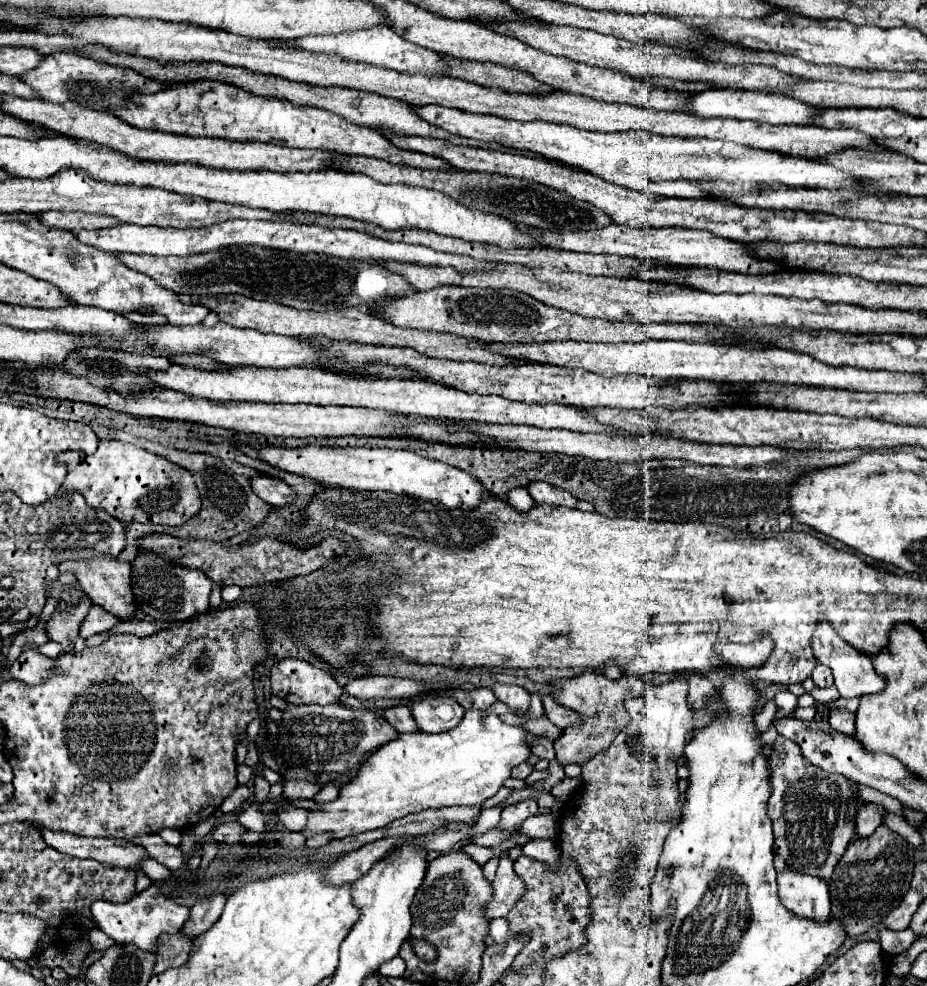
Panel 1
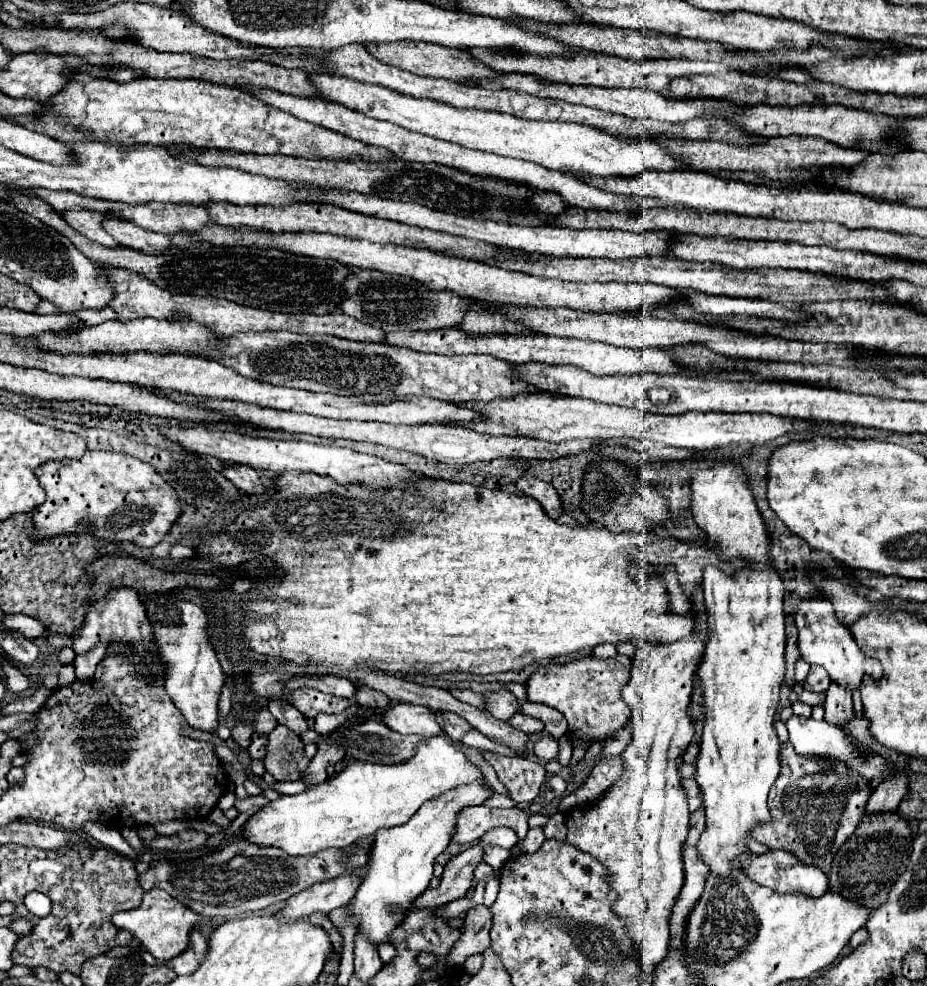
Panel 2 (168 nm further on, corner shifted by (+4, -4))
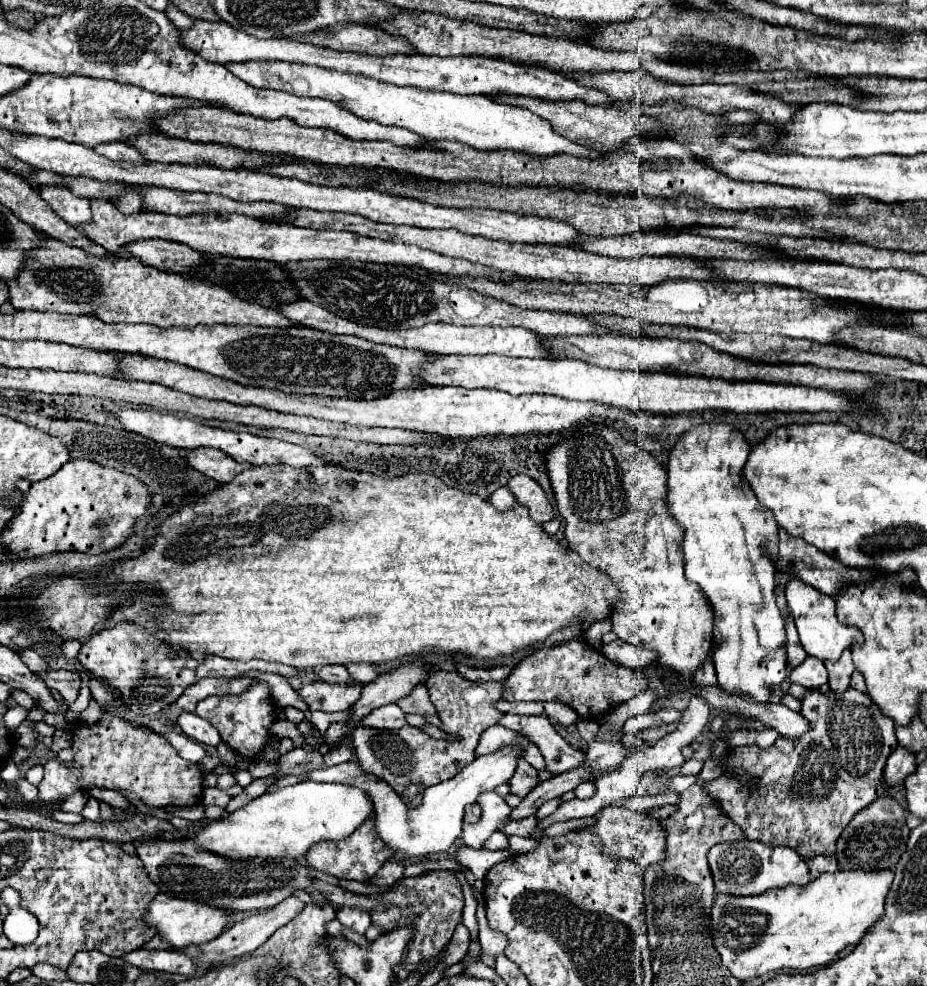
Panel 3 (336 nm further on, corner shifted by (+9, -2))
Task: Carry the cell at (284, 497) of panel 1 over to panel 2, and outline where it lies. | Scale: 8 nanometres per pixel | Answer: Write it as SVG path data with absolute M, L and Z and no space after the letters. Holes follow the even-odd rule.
M226 465L224 477L230 479L240 491L244 491L248 495L262 495L266 491L266 487L262 485L262 479L260 479L258 471L254 471L252 467Z

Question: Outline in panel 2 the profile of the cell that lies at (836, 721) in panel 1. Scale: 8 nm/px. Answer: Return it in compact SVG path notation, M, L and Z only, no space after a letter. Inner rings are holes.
M832 683L826 691L824 711L826 711L826 715L824 715L826 723L844 727L844 723L848 723L848 719L852 719L852 715L854 715L850 691L846 691L844 687Z

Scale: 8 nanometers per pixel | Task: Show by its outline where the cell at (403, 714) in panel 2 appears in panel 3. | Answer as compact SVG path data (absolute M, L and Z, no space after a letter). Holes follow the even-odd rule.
M383 705L375 711L371 711L367 717L363 717L363 727L373 727L373 729L401 729L407 725L405 713L395 705Z

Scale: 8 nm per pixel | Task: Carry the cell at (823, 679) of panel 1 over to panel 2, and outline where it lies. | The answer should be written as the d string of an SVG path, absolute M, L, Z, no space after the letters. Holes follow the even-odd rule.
M812 665L812 667L810 667L810 673L808 673L806 681L804 681L804 689L806 689L806 691L826 691L828 687L830 687L830 677L828 677L828 673L826 673L822 667Z

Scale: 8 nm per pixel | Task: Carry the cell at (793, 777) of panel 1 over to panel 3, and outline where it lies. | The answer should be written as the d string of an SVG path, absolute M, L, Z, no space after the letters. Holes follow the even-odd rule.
M807 689L801 699L801 715L809 721L811 729L791 741L789 737L779 737L771 747L763 749L757 745L735 747L735 757L731 757L731 765L739 765L739 769L751 773L751 777L759 777L757 789L749 791L739 787L733 777L719 777L705 785L705 791L719 801L721 809L741 825L747 839L755 839L755 827L761 833L757 841L765 845L783 845L795 849L803 859L811 859L817 855L835 855L835 841L839 833L847 827L847 823L871 801L885 793L887 783L883 781L883 769L887 757L897 747L895 723L889 717L883 717L875 703L867 693L859 693L855 689L845 689L843 693L821 693L819 689Z

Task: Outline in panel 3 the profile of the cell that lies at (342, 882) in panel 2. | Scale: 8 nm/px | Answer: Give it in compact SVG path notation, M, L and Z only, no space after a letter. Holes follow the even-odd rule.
M287 897L285 901L281 901L275 909L269 909L269 911L263 911L259 915L251 915L251 917L245 917L241 921L237 921L231 929L227 929L223 935L219 935L217 939L211 939L203 945L187 945L187 949L177 949L181 953L187 953L195 963L199 965L209 965L209 963L221 963L221 961L227 961L227 959L233 959L233 957L239 957L239 955L247 955L247 953L253 953L257 947L261 947L279 927L287 925L299 911L303 909L303 901L299 901L297 897Z

